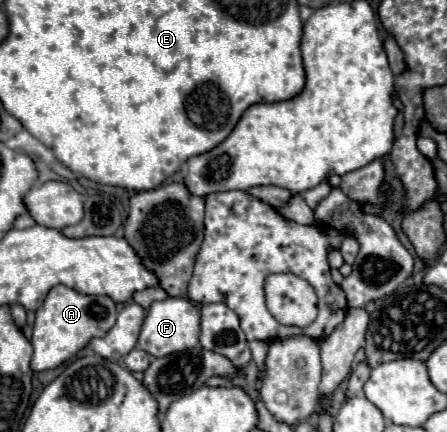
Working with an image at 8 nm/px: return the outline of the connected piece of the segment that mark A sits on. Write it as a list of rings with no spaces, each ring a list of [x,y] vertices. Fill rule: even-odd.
[[[54,286],[44,304],[36,312],[36,322],[34,322],[34,332],[32,332],[32,370],[42,372],[56,368],[64,362],[68,362],[72,356],[76,356],[92,338],[104,336],[108,328],[116,322],[118,310],[116,302],[108,296],[84,296],[74,292],[72,288],[66,286]]]

